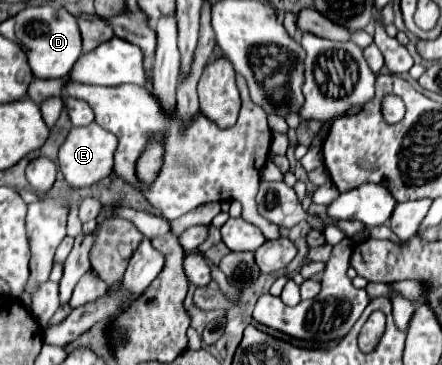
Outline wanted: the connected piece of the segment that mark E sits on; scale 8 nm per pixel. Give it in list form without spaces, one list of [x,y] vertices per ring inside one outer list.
[[[92,123],[86,127],[72,127],[66,135],[64,145],[60,147],[58,159],[60,159],[60,171],[68,185],[72,187],[92,187],[106,179],[112,173],[112,157],[116,153],[116,137],[102,129],[100,125]]]

